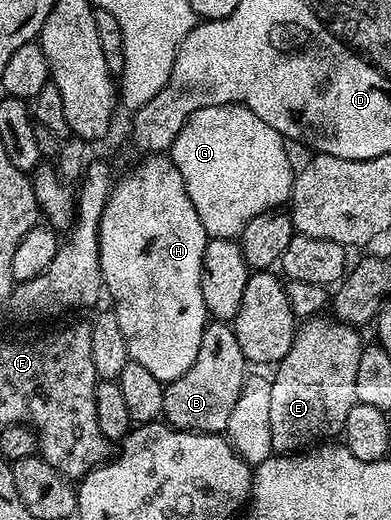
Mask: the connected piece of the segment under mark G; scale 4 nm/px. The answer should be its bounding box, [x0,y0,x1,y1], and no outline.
[170,106,294,239]

